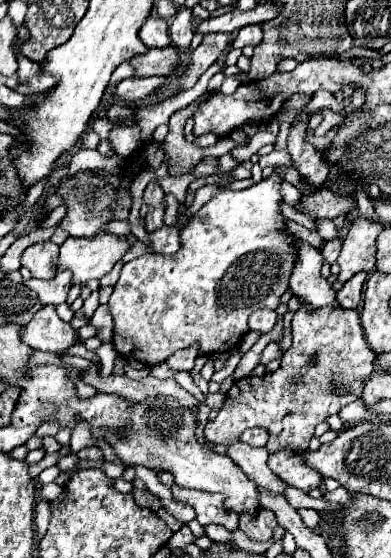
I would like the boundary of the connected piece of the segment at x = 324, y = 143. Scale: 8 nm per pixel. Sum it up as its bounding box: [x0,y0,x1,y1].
[305,127,337,150]

